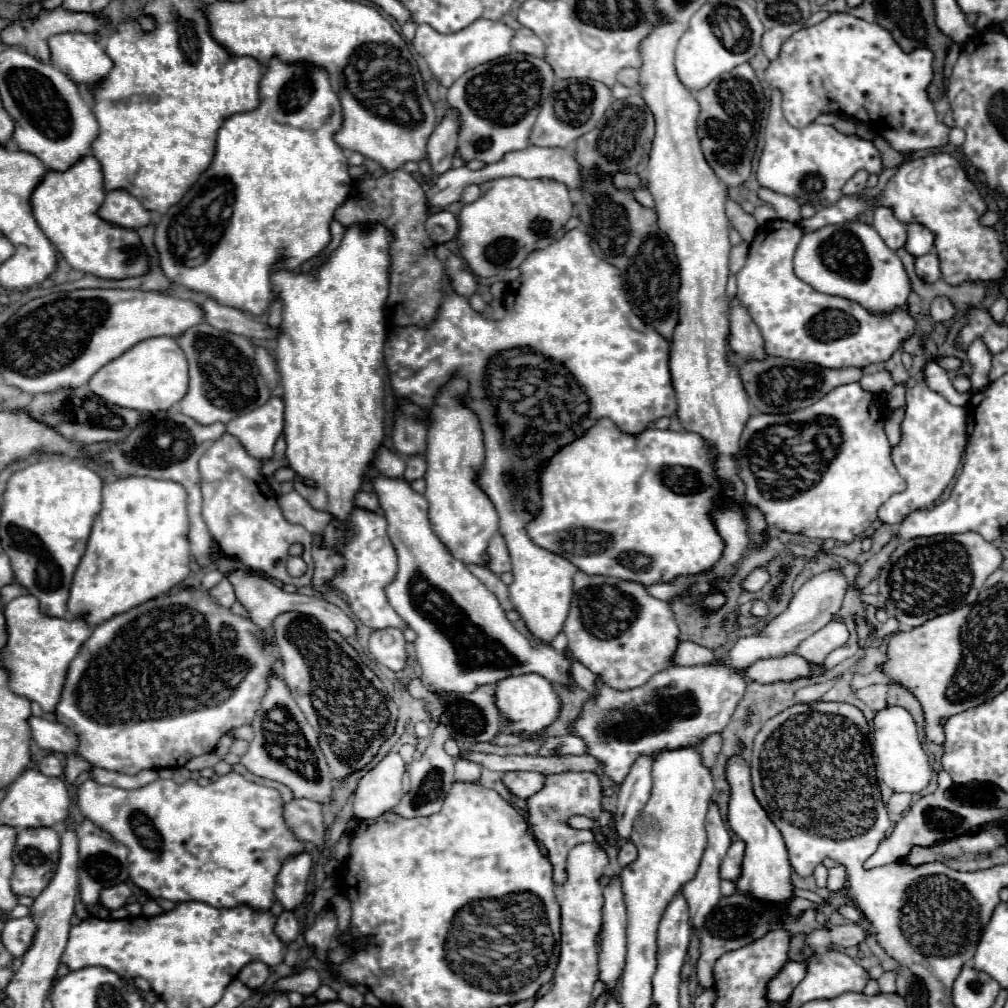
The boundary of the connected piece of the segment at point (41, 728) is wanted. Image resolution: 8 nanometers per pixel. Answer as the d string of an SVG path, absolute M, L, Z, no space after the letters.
M30 716L28 724L30 724L30 730L32 730L32 738L34 738L34 742L40 748L50 750L50 752L64 752L64 754L72 754L74 752L78 740L60 722L38 718L38 716Z

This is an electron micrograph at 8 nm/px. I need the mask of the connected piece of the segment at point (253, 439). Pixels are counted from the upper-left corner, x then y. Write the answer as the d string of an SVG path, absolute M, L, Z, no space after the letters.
M272 396L266 404L258 406L242 418L234 418L226 424L226 432L238 438L244 450L258 458L270 460L274 456L274 444L284 426L284 402L280 396Z

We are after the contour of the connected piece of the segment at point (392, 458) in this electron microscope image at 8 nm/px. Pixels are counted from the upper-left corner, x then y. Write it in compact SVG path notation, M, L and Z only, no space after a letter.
M384 446L378 450L374 466L388 478L404 478L404 462L402 462L402 458L392 454Z

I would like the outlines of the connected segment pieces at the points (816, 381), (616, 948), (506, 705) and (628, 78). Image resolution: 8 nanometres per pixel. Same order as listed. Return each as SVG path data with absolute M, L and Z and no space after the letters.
M768 356L764 360L746 360L744 364L740 364L740 376L744 382L746 394L750 396L758 412L788 414L788 412L812 406L836 386L858 382L862 378L862 370L828 370L828 368L820 368L806 362Z
M612 878L604 888L604 924L602 924L602 944L598 954L600 980L614 988L620 980L624 956L626 956L626 904L620 886L620 878Z
M538 674L510 676L510 678L496 682L494 688L496 688L496 708L498 708L500 716L506 720L502 726L504 734L514 734L514 736L522 734L522 732L534 734L534 732L540 732L542 728L546 728L558 716L560 704L558 704L556 692L552 688L552 684L546 682L546 678L542 678Z
M622 68L618 72L618 82L624 84L624 86L634 88L638 84L638 70L636 68Z

